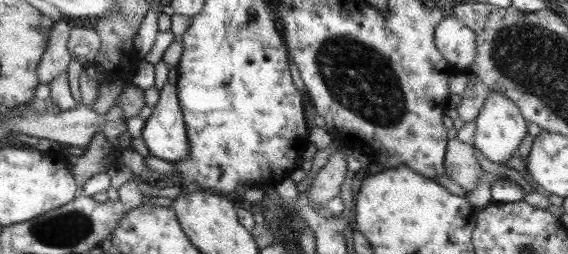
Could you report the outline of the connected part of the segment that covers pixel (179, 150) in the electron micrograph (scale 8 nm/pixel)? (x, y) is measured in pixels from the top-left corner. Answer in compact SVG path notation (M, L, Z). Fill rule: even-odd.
M169 81L159 91L158 100L141 129L140 139L149 155L169 162L185 159L189 142L182 119L174 81Z

